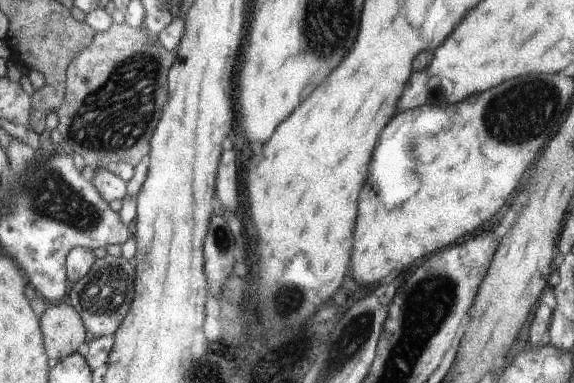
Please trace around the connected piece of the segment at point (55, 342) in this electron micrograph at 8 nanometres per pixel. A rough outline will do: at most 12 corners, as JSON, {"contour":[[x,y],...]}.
{"contour":[[48,303],[40,316],[48,358],[78,350],[89,335],[79,311]]}

